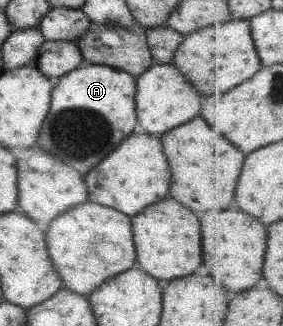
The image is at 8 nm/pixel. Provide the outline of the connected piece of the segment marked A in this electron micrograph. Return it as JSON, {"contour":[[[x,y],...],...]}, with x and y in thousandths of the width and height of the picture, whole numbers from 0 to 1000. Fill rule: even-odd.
{"contour":[[[293,196],[191,245],[177,282],[177,328],[141,380],[127,439],[141,457],[212,488],[283,537],[304,537],[346,494],[396,469],[431,426],[466,411],[484,371],[473,328],[477,236],[375,199]]]}

